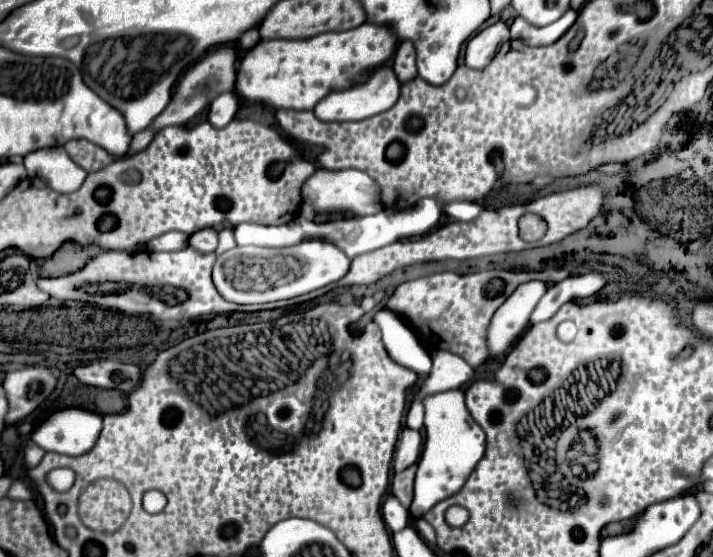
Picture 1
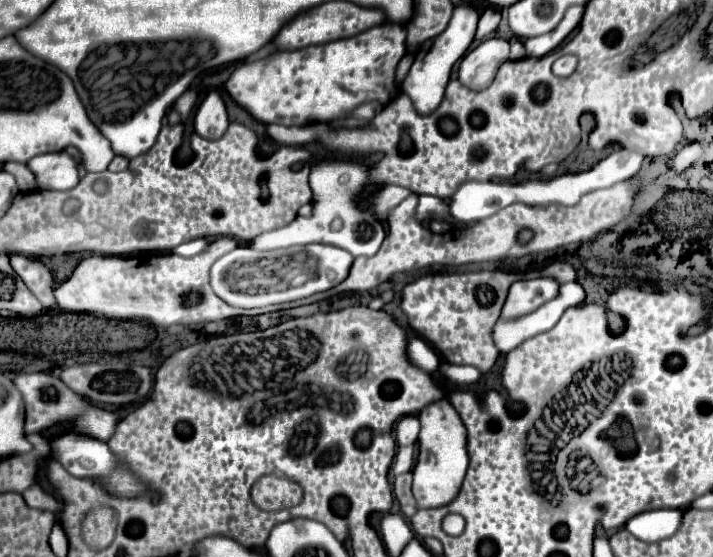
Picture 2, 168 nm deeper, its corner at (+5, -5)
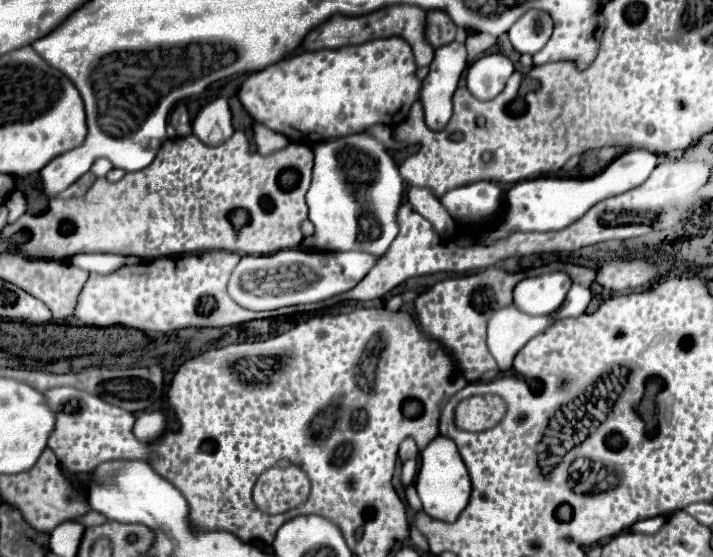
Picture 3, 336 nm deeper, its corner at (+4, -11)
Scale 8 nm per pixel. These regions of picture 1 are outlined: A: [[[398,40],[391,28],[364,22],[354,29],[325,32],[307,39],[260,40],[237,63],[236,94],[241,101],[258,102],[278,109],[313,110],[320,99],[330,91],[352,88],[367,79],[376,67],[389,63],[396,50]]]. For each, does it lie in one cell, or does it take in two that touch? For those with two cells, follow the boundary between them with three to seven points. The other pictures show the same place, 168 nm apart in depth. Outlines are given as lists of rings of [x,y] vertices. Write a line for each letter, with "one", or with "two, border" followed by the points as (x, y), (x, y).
A: one

